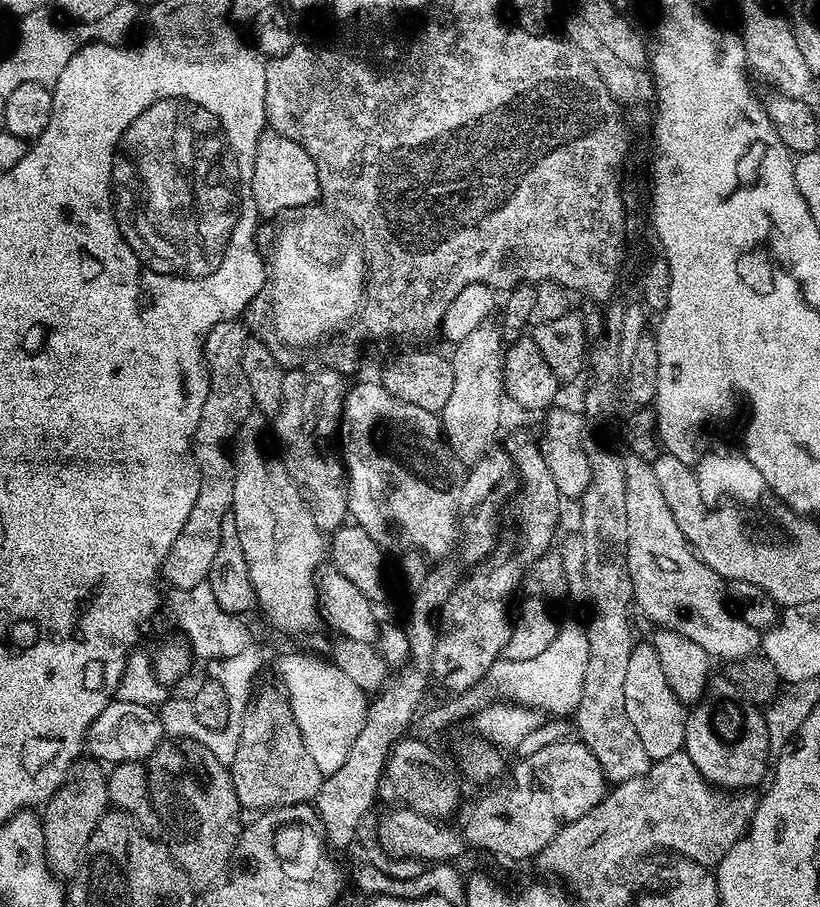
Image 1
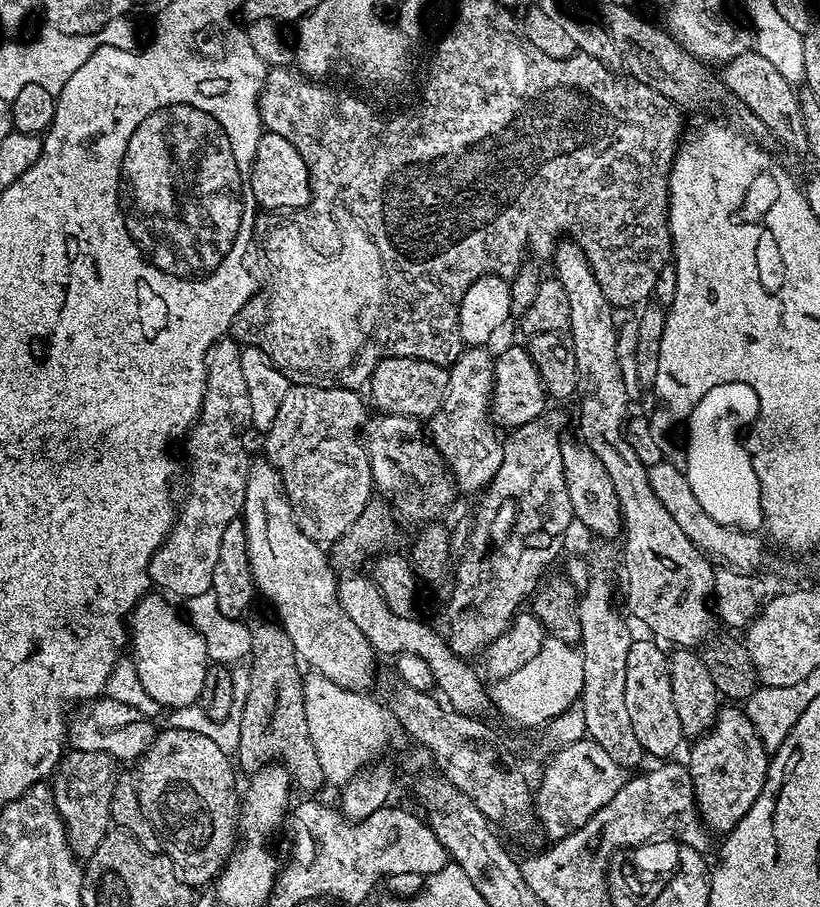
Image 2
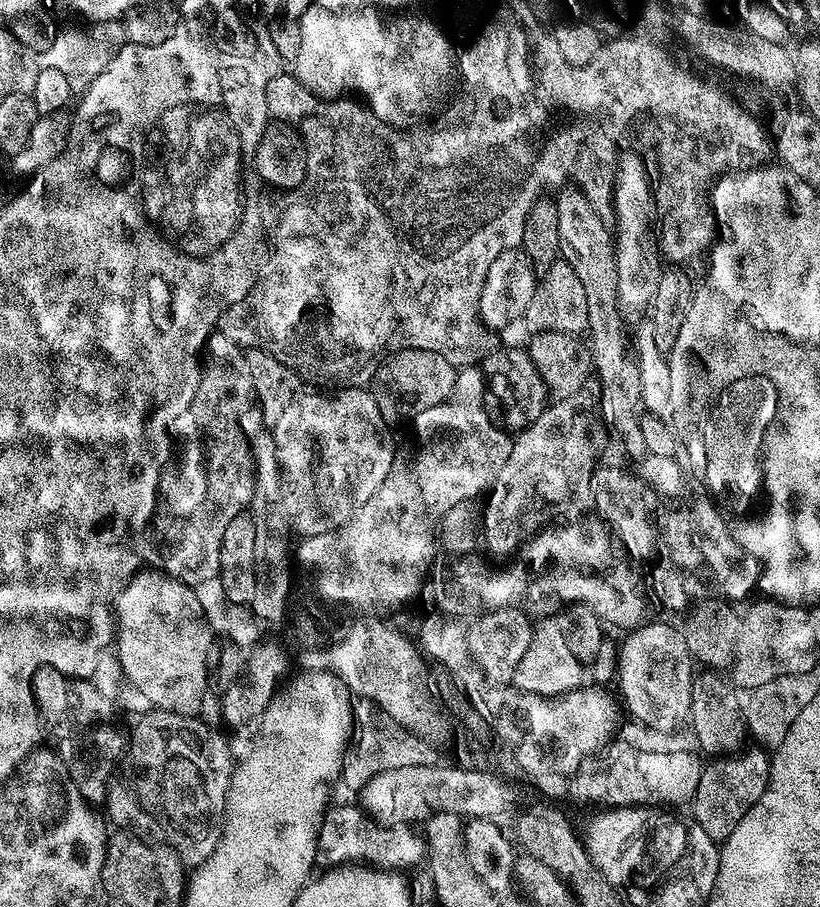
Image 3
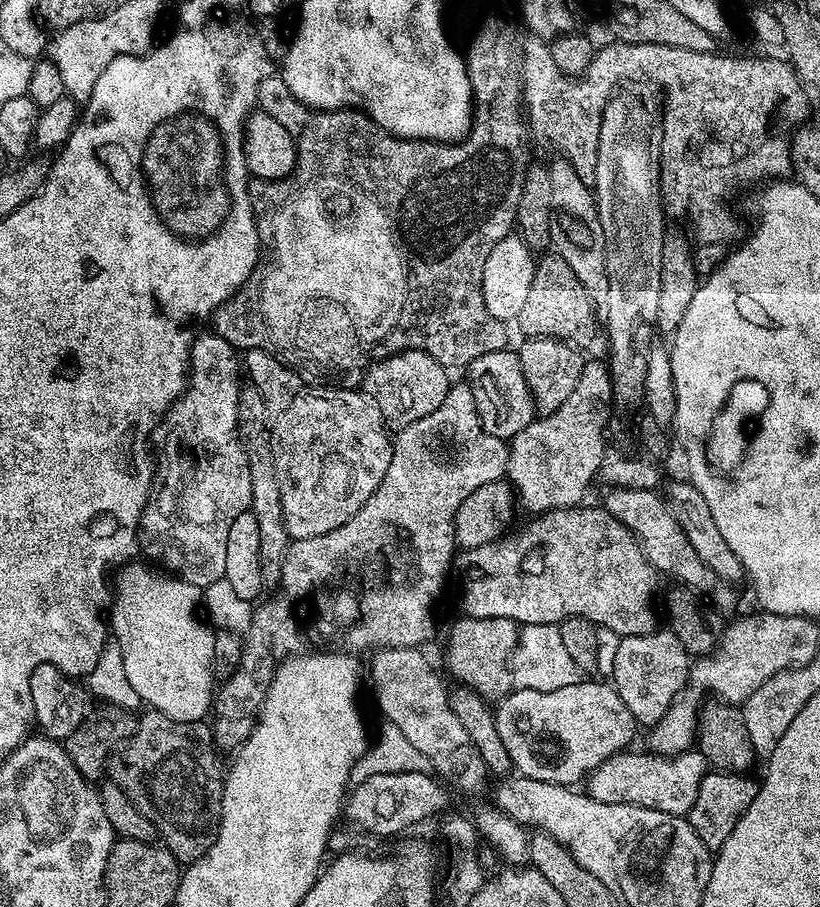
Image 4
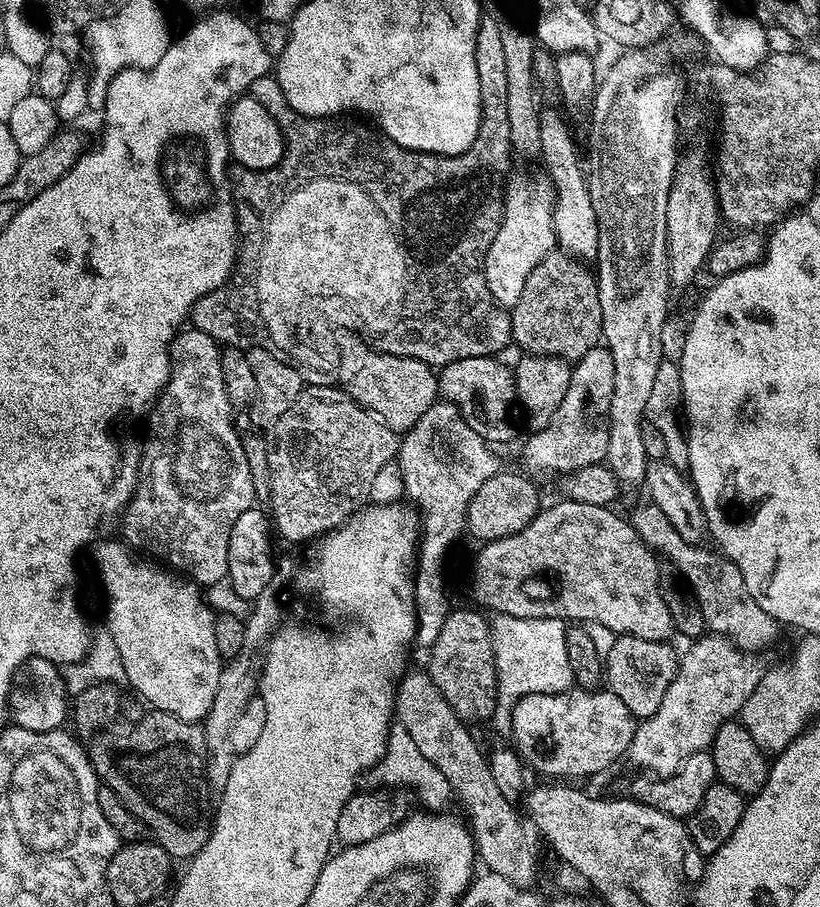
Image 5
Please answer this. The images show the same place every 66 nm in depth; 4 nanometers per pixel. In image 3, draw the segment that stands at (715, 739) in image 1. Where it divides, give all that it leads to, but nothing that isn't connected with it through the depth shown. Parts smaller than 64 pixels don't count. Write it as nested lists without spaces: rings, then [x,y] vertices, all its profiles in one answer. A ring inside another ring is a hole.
[[[753,746],[749,752],[744,752],[740,760],[726,760],[730,758],[716,758],[713,764],[703,765],[698,778],[698,790],[690,801],[692,816],[696,819],[696,828],[710,834],[710,838],[723,842],[734,834],[738,822],[746,818],[746,814],[756,805],[758,798],[768,785],[769,753]]]

